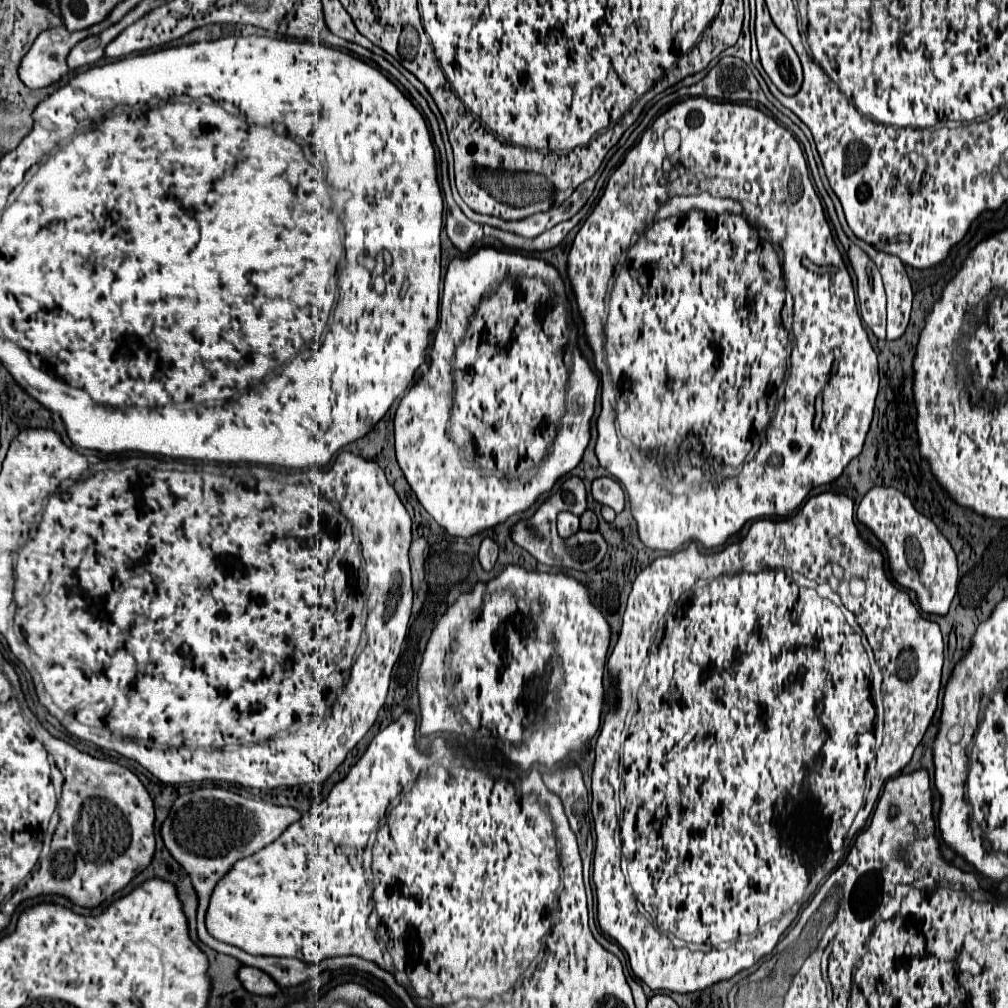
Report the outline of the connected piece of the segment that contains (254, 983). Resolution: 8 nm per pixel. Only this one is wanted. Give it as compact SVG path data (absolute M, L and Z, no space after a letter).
M243 967L241 973L241 983L247 991L251 991L253 995L267 995L267 997L273 997L279 993L279 985L263 971L255 969L255 967Z

